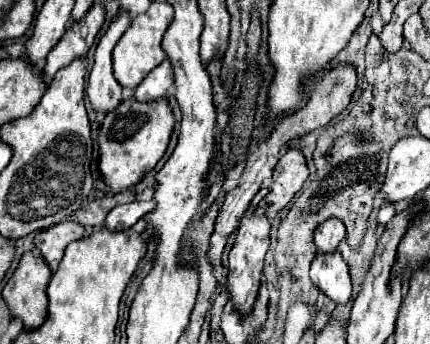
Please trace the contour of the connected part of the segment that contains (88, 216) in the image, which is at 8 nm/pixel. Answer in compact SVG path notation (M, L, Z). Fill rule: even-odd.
M124 190L120 194L114 194L114 196L104 196L100 200L94 200L90 202L88 206L80 208L76 212L76 222L82 224L82 226L104 226L104 220L108 216L108 212L112 208L116 208L118 204L128 204L128 202L134 202L134 192L132 190Z

